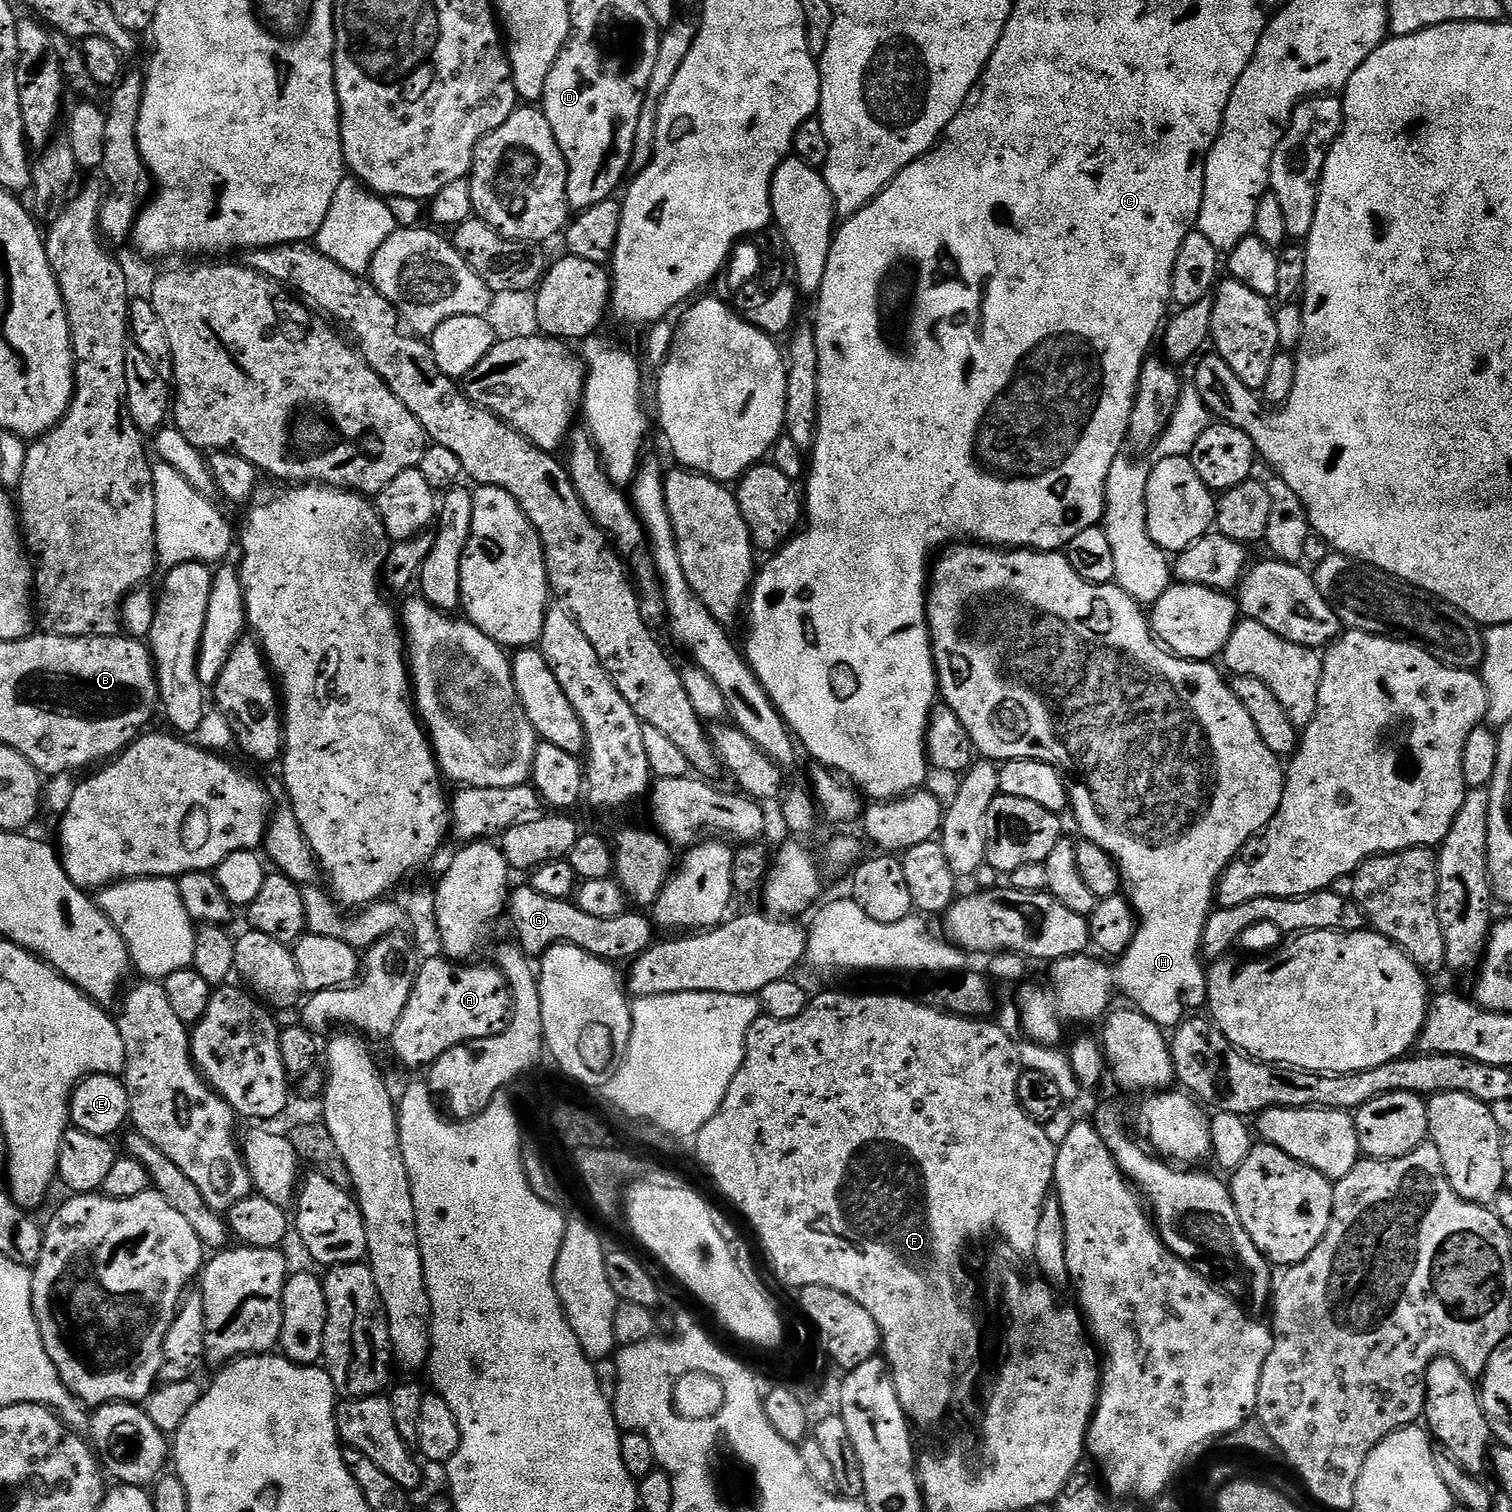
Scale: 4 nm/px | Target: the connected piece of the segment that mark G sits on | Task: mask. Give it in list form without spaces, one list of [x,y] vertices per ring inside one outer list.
[[[524,886],[509,895],[506,916],[507,919],[512,919],[515,943],[519,944],[529,958],[543,957],[555,944],[569,944],[586,950],[600,960],[631,962],[648,951],[654,943],[654,925],[651,919],[632,911],[636,910],[625,910],[621,916],[614,918],[594,918],[594,914],[583,913],[571,899],[546,898],[531,886]]]

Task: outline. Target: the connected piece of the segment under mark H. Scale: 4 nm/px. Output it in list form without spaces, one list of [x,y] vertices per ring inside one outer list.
[[[957,542],[943,549],[930,568],[928,629],[932,635],[939,695],[943,703],[950,710],[954,710],[954,714],[958,714],[958,722],[966,726],[966,734],[970,734],[977,753],[993,762],[1041,760],[1060,771],[1061,776],[1066,778],[1070,812],[1076,815],[1076,824],[1080,827],[1079,835],[1094,842],[1094,846],[1102,846],[1102,850],[1106,850],[1106,854],[1110,854],[1110,858],[1115,860],[1116,868],[1120,871],[1123,895],[1127,896],[1138,917],[1134,938],[1123,956],[1113,963],[1116,964],[1113,968],[1107,968],[1103,964],[1105,961],[1095,955],[1081,954],[1055,961],[1051,965],[1052,977],[1045,984],[1024,982],[1019,985],[1021,988],[1018,1007],[1023,1033],[1036,1044],[1059,1045],[1059,1040],[1064,1036],[1064,1024],[1088,1024],[1096,1019],[1099,1021],[1109,1011],[1115,992],[1124,992],[1128,999],[1125,1001],[1146,1014],[1146,1018],[1153,1020],[1159,1028],[1175,1029],[1193,1010],[1205,1007],[1208,999],[1208,977],[1200,943],[1204,937],[1206,922],[1214,911],[1216,886],[1228,865],[1249,842],[1263,833],[1274,818],[1284,793],[1286,772],[1282,767],[1281,757],[1266,750],[1266,742],[1262,742],[1258,730],[1254,730],[1254,722],[1250,719],[1250,714],[1246,714],[1246,706],[1242,706],[1242,702],[1234,698],[1229,681],[1220,677],[1221,669],[1216,669],[1215,663],[1183,660],[1176,653],[1169,652],[1156,639],[1145,609],[1134,597],[1123,592],[1114,582],[1086,582],[1086,578],[1082,578],[1074,570],[1074,566],[1070,566],[1063,551],[1037,552],[1030,548],[998,548],[975,542]]]

